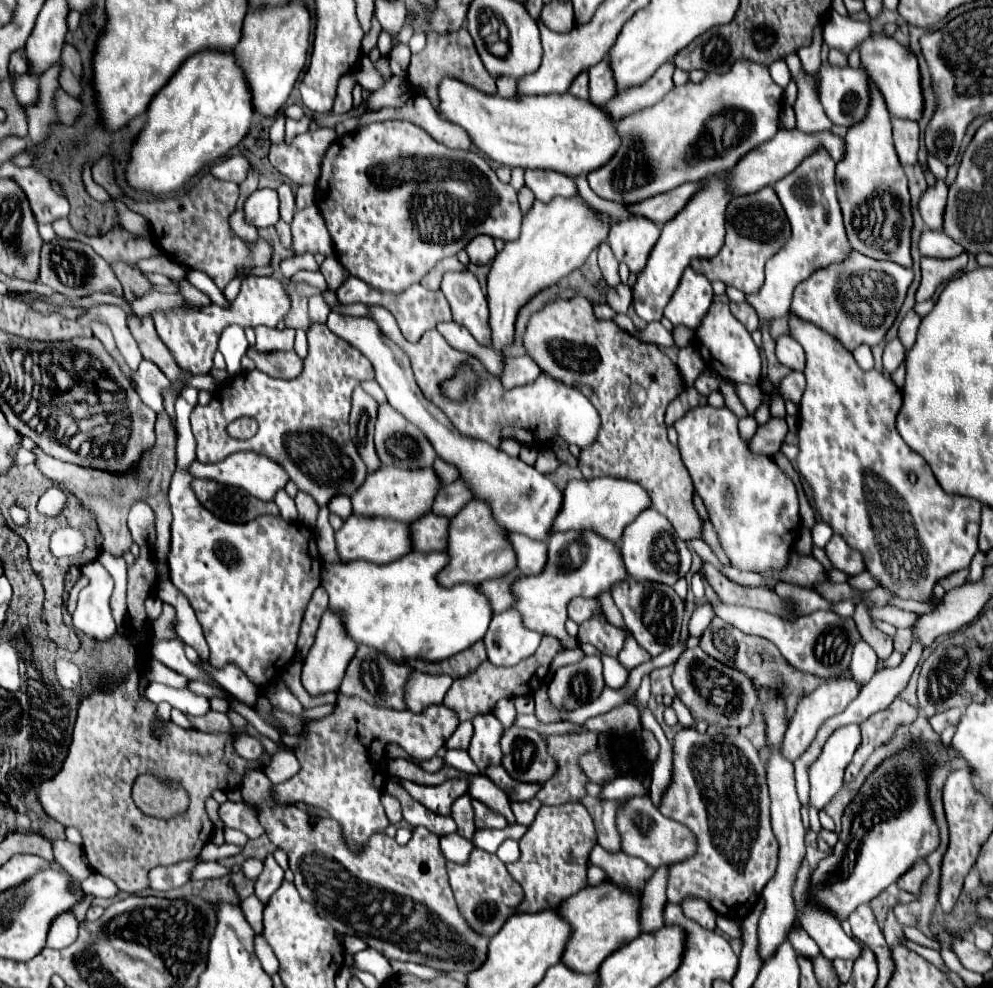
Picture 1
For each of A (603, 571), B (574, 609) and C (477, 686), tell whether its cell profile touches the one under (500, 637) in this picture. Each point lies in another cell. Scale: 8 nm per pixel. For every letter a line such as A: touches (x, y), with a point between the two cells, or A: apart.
A: touches (525, 626)
B: apart
C: touches (519, 661)

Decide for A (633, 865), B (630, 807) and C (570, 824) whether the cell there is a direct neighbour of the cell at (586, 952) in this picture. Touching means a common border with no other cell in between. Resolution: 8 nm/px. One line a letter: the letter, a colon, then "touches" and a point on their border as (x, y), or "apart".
A: touches (624, 887)
B: apart
C: touches (570, 896)

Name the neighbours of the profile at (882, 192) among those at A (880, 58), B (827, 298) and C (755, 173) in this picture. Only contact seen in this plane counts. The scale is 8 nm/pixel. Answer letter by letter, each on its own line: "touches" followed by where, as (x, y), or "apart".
A: touches (882, 97)
B: touches (881, 259)
C: touches (843, 150)

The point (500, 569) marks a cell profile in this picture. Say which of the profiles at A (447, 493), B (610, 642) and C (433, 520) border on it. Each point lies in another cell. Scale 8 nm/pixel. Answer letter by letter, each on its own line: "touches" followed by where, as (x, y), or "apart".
A: touches (461, 509)
B: apart
C: touches (446, 535)

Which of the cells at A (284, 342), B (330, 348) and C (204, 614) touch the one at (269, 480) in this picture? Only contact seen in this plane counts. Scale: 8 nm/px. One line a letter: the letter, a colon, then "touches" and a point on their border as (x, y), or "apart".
A: apart
B: touches (253, 452)
C: touches (187, 471)

